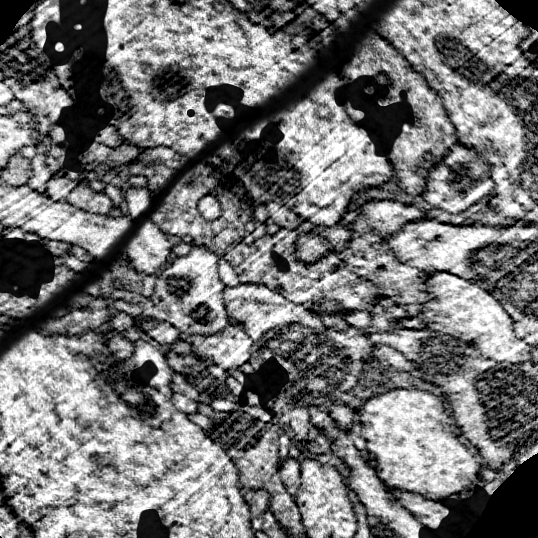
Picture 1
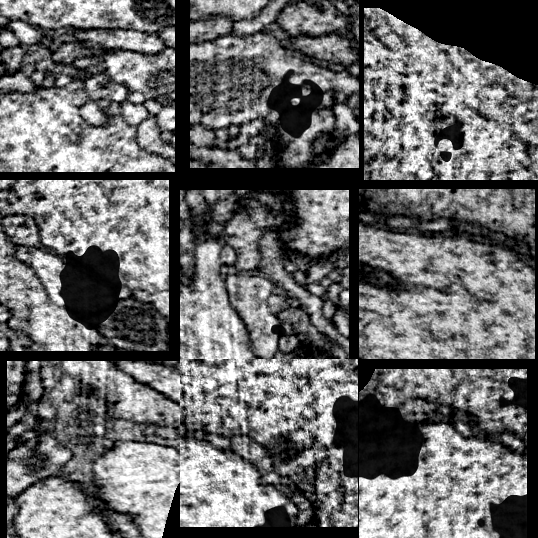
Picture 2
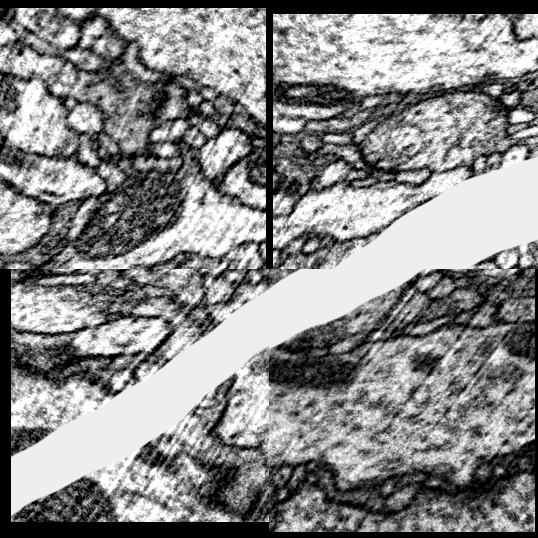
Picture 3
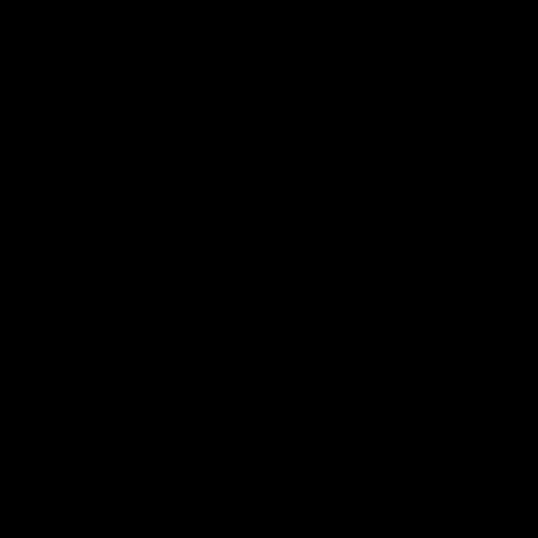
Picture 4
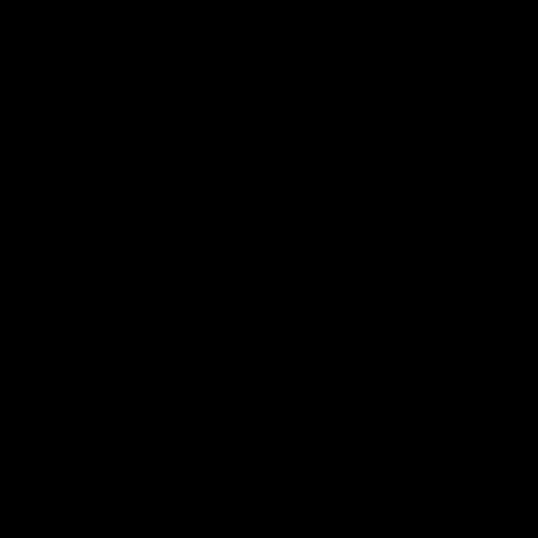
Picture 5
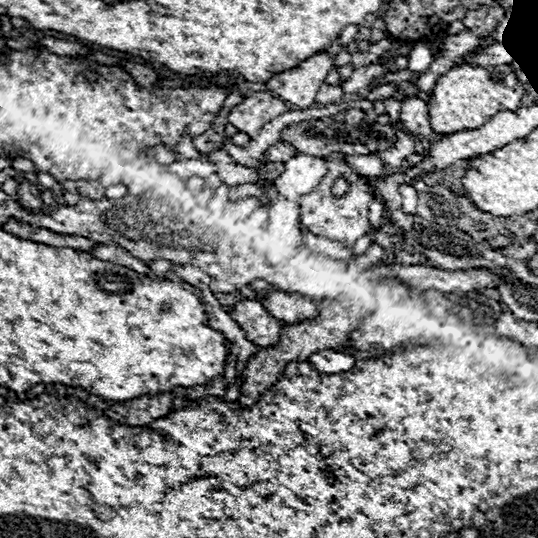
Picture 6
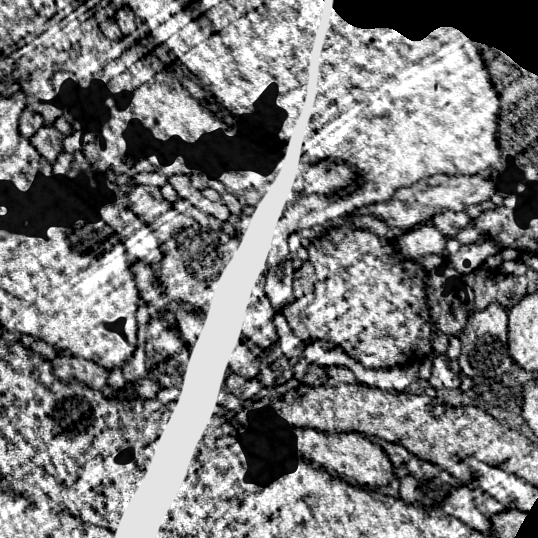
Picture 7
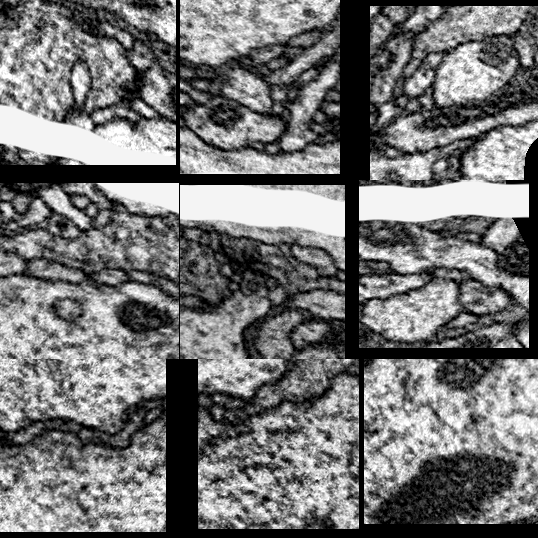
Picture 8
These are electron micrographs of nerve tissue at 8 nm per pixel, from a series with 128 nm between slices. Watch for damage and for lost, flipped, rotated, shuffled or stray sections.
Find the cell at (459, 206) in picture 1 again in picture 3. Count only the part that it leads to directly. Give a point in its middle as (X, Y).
(122, 382)

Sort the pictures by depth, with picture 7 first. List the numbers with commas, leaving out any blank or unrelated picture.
7, 2, 6, 8, 3, 1

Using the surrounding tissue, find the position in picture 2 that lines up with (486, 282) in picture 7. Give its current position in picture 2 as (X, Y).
(341, 309)

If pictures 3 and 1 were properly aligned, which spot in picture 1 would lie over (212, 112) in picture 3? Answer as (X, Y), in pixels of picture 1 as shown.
(209, 400)

